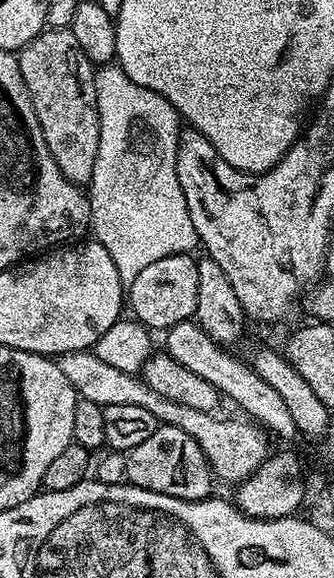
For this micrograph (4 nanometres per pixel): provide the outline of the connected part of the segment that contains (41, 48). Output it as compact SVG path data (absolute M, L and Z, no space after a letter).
M48 28L19 49L22 82L30 94L34 114L42 126L42 138L58 162L58 170L72 184L91 185L94 162L98 158L100 119L96 101L94 65L78 46L71 28Z

